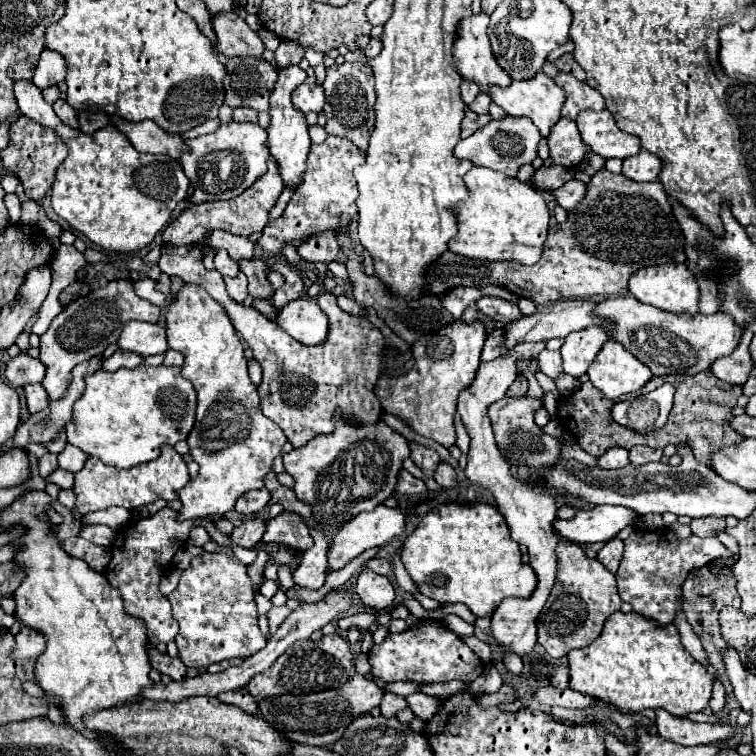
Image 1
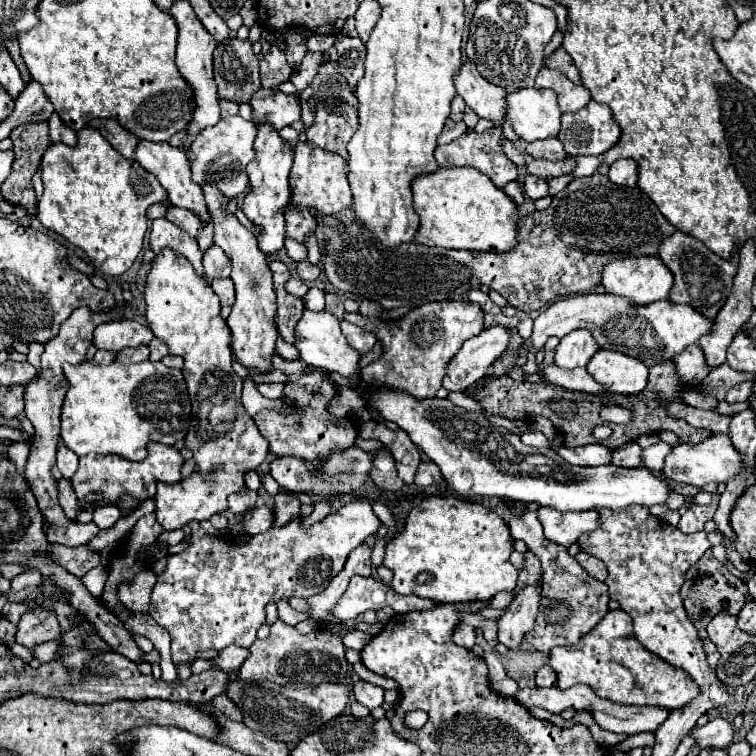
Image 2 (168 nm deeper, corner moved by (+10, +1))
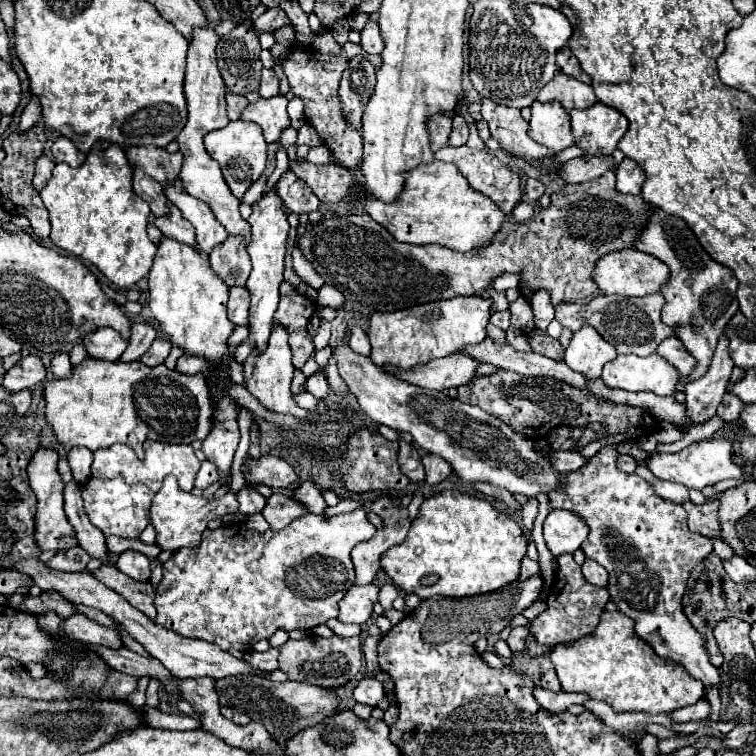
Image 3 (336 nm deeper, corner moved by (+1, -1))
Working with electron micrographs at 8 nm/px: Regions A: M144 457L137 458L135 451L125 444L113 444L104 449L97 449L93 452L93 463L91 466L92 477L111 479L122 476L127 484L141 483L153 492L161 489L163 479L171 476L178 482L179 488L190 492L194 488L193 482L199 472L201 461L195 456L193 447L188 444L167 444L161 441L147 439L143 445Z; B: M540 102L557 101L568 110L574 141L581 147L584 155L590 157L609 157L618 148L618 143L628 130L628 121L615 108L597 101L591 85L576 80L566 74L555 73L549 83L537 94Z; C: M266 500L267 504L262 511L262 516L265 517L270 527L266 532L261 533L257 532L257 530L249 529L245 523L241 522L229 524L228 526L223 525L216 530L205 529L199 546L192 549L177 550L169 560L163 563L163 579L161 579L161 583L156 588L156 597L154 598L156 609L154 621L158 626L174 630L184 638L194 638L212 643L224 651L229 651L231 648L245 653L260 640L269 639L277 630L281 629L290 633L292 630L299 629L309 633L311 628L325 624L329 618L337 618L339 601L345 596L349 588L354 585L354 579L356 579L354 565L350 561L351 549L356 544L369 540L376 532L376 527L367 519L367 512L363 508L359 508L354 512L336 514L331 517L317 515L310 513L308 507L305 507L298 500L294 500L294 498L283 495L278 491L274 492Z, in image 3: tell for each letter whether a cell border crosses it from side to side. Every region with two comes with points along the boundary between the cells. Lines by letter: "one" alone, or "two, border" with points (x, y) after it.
A: one
B: two, border (597, 101), (586, 107), (577, 107), (568, 111)
C: two, border (309, 513), (293, 519), (280, 529), (270, 529)

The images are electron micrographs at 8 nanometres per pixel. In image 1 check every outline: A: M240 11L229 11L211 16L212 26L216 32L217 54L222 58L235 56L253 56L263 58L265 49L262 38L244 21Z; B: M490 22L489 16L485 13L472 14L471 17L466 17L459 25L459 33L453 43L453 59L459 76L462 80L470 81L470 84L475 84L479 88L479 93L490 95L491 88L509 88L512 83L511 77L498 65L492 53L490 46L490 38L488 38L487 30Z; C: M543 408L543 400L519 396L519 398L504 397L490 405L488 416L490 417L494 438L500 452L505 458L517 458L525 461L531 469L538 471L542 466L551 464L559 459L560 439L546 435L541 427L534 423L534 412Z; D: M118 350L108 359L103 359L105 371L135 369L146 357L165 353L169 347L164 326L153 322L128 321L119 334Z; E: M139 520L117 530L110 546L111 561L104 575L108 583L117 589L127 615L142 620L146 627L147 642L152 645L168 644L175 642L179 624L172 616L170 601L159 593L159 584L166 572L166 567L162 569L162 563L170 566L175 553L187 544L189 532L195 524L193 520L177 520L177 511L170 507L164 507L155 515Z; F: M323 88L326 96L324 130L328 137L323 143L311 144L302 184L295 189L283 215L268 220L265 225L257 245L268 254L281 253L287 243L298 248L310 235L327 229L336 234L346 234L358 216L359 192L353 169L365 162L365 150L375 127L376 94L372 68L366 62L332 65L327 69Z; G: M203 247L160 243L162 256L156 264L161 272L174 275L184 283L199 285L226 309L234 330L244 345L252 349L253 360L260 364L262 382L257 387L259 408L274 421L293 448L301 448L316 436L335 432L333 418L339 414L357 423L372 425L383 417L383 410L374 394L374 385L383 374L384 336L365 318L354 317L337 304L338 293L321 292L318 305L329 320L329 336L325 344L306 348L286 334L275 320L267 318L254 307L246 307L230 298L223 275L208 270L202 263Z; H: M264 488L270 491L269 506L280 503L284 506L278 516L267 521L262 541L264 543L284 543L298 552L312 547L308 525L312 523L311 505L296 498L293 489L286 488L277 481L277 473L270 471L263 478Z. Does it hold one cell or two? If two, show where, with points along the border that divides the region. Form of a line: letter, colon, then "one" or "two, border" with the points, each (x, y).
A: one
B: one
C: one
D: two, border (119, 348), (138, 352), (144, 358)
E: one
F: two, border (328, 136), (344, 137), (364, 151)
G: one
H: two, border (285, 510), (297, 512), (309, 523)

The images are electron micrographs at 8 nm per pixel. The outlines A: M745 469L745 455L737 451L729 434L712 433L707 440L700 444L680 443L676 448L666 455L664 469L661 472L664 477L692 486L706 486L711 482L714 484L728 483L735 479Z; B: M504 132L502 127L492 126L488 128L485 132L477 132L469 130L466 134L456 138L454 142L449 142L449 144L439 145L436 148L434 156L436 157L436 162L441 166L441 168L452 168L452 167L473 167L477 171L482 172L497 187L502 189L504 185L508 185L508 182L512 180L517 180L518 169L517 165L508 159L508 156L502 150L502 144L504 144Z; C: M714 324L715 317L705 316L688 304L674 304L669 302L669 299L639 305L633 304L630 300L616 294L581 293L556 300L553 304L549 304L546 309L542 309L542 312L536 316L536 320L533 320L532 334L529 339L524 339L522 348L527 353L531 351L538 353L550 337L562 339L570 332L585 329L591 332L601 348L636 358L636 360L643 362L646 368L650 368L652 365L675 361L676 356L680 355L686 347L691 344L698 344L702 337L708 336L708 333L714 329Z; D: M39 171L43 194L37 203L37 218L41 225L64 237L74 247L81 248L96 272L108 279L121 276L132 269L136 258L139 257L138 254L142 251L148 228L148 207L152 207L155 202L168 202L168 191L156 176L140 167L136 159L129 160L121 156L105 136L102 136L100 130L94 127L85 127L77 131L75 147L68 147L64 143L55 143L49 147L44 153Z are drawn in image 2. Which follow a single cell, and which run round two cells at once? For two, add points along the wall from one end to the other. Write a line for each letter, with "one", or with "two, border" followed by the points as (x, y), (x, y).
A: one
B: one
C: one
D: one

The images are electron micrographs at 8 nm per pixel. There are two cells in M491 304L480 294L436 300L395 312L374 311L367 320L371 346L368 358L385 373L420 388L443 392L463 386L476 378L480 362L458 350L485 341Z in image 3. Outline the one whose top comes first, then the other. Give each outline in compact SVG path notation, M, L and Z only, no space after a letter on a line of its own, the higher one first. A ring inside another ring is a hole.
M482 295L456 296L448 300L436 300L411 306L395 312L374 311L368 321L368 337L373 364L412 369L436 358L458 353L466 345L484 342L486 326L490 320L492 301Z
M454 353L443 358L436 358L426 364L420 364L412 369L397 369L397 366L383 365L385 373L420 388L448 391L458 388L476 378L480 362L474 358Z

